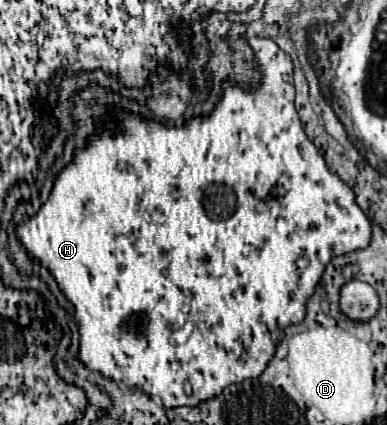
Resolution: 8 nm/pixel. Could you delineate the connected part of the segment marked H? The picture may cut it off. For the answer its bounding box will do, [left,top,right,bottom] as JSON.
[16,38,370,408]

